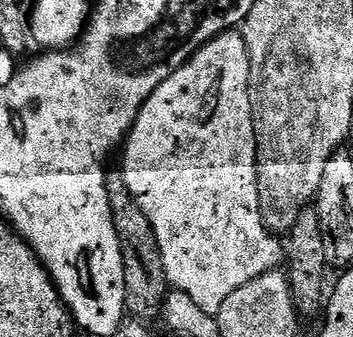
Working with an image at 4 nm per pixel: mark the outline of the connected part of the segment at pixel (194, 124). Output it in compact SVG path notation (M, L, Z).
M229 30L220 36L215 36L209 44L204 44L199 50L184 63L146 102L140 107L138 118L134 122L131 132L126 137L126 143L123 145L124 168L122 175L130 194L136 200L136 205L142 209L145 218L148 220L149 229L155 234L156 245L159 247L159 253L162 254L163 270L169 285L182 294L188 294L194 300L195 305L202 310L215 314L238 290L238 286L246 286L254 278L262 274L273 271L276 264L282 260L282 244L280 244L275 235L268 231L264 225L264 219L260 213L260 199L258 198L258 178L256 177L256 131L252 121L252 107L250 106L250 58L246 50L246 42L239 31Z

